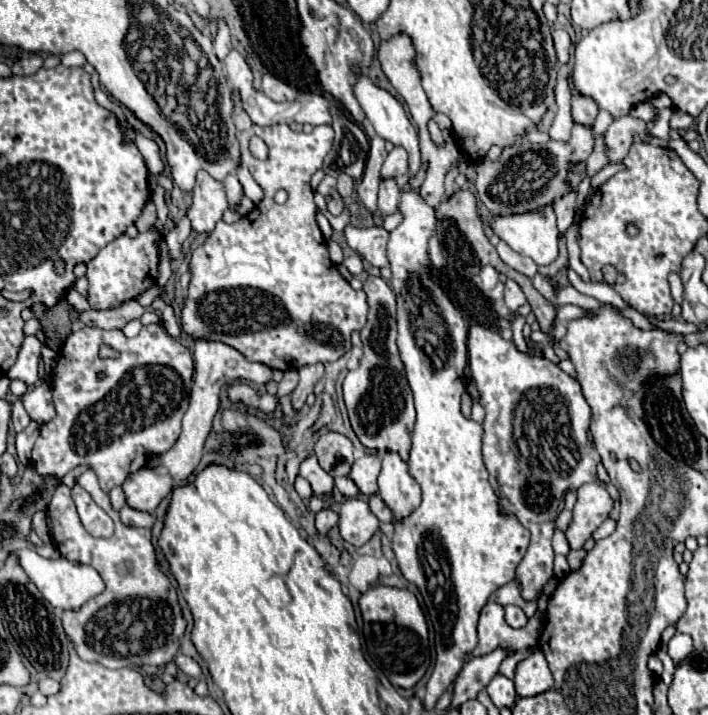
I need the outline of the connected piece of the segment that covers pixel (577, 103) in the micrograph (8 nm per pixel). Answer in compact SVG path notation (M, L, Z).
M573 94L571 98L571 114L573 114L573 122L581 124L581 126L593 126L595 118L597 118L597 104L593 104L593 100L585 100L585 96L577 96Z

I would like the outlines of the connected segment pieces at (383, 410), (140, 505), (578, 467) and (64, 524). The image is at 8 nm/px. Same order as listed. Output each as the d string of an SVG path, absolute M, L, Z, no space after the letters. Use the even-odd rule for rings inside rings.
M367 276L363 290L369 300L369 322L361 330L363 358L359 368L349 372L343 380L343 398L349 412L351 426L363 446L371 450L393 450L403 460L409 460L411 432L415 424L413 394L405 380L405 366L397 352L397 320L395 320L395 294L389 284L379 276Z
M141 468L127 476L123 490L131 508L153 512L161 500L171 494L173 478L169 474L157 474L153 470Z
M483 326L469 328L467 340L469 370L485 408L485 436L483 436L483 458L489 472L489 484L497 494L497 502L503 514L515 516L531 534L531 544L527 548L527 558L515 570L515 580L521 588L523 600L537 600L549 578L553 578L553 548L551 536L555 530L555 518L563 510L563 496L567 490L577 490L585 482L597 478L597 462L593 454L593 442L589 440L589 420L591 408L583 400L583 392L577 380L565 374L559 366L551 364L547 358L534 353L523 354L513 342L503 340L497 332Z
M65 484L57 488L47 508L47 514L53 520L53 542L57 544L61 556L71 562L93 566L109 586L109 598L87 600L79 610L63 610L63 628L83 660L99 662L107 668L145 664L165 666L175 658L187 628L177 592L171 588L171 580L157 566L151 530L125 526L111 502L107 504L107 512L115 522L113 536L93 538L83 528L71 490Z

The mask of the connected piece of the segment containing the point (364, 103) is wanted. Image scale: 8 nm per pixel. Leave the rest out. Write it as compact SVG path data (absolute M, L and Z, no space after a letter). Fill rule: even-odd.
M365 72L359 74L359 78L357 78L357 82L355 82L355 96L357 96L357 100L359 100L359 104L361 104L361 108L363 108L365 116L367 116L367 120L371 122L373 130L375 130L383 140L391 142L393 146L401 146L401 148L407 150L407 154L409 154L409 176L413 178L413 176L417 174L417 170L421 168L421 152L419 152L417 130L415 130L413 124L407 120L407 114L405 114L403 106L401 106L389 92L377 88Z

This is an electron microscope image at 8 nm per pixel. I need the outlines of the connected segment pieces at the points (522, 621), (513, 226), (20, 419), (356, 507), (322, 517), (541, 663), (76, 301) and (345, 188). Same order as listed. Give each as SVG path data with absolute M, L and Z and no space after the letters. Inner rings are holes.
M509 604L505 607L505 620L511 628L523 628L527 624L527 616L519 606Z
M553 206L525 216L499 216L491 220L495 234L515 252L547 266L559 256L559 232Z
M13 398L13 412L11 412L11 422L13 422L13 430L15 432L23 432L27 428L27 424L31 422L29 414L25 412L22 401Z
M351 498L341 504L339 530L345 542L363 546L379 530L377 516L369 510L369 504L361 498Z
M321 510L321 512L317 512L315 522L317 522L317 532L319 532L321 536L327 536L327 532L329 532L333 526L337 526L337 514L335 514L333 510Z
M533 648L531 654L517 664L513 682L519 696L537 696L553 686L551 670L539 648Z
M75 286L69 288L69 292L67 292L67 300L69 300L69 304L75 306L77 312L87 312L87 310L91 310L91 306L87 304L87 300L75 290Z
M339 174L337 176L337 192L341 194L341 198L351 196L351 192L353 192L353 178L347 176L347 174Z

